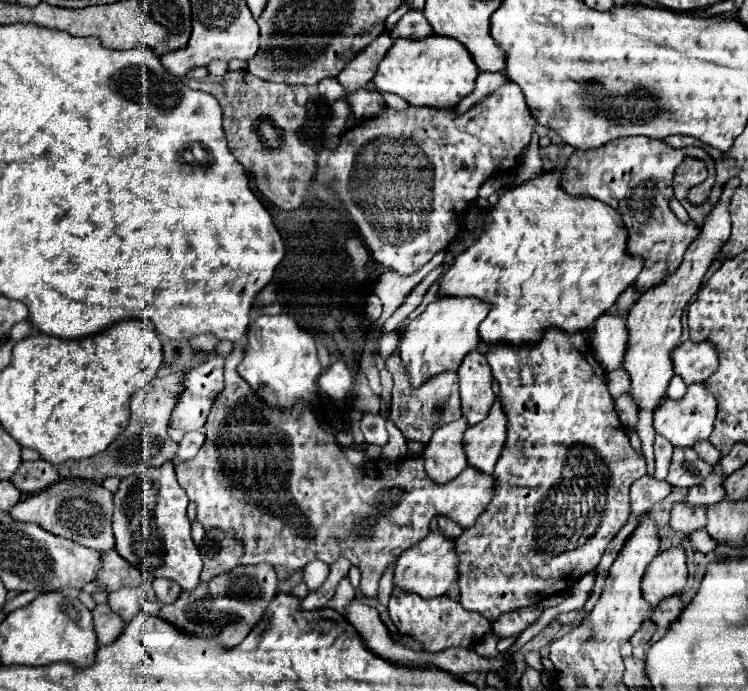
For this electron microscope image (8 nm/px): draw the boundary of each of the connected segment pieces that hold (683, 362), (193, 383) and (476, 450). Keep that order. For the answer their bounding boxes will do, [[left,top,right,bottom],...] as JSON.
[[673,341,717,385],[169,355,223,433],[463,401,505,473]]

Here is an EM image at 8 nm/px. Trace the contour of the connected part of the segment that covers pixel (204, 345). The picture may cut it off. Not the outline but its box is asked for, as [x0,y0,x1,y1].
[191,335,219,353]

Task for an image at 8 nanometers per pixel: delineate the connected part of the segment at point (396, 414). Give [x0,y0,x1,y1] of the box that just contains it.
[385,351,461,445]

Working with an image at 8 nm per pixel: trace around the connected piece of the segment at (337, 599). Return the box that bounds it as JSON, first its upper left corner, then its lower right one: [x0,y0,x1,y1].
[329,577,355,613]

